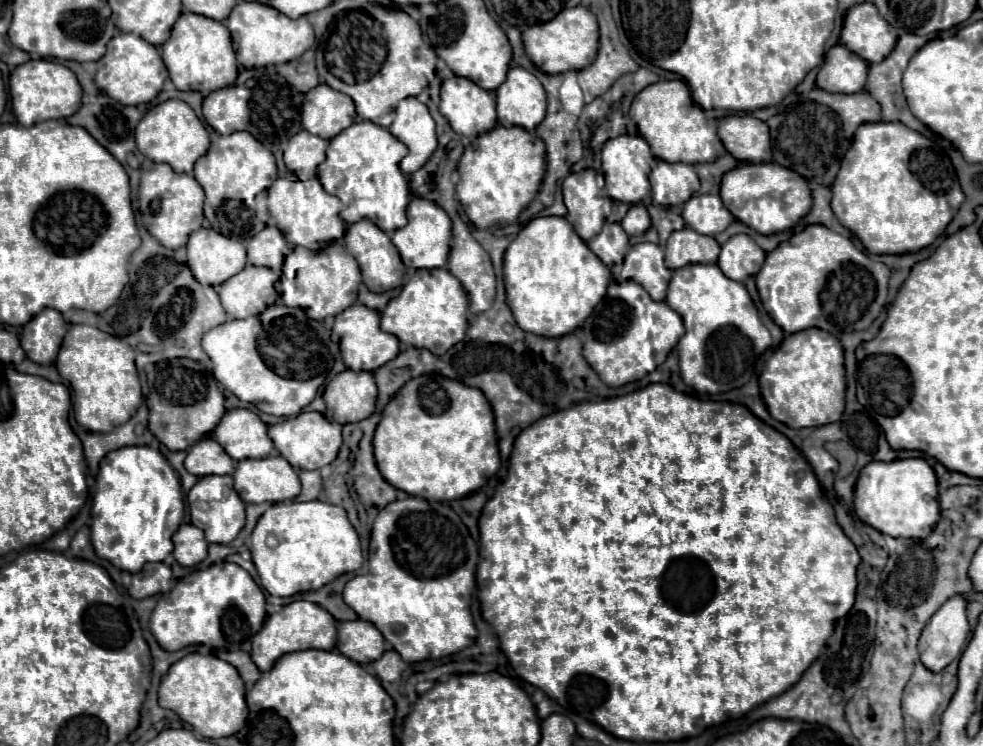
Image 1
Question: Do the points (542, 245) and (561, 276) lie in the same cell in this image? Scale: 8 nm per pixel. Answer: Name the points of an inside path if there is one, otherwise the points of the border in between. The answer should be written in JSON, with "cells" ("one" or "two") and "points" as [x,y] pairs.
{"cells":"one","points":[[561,262]]}

